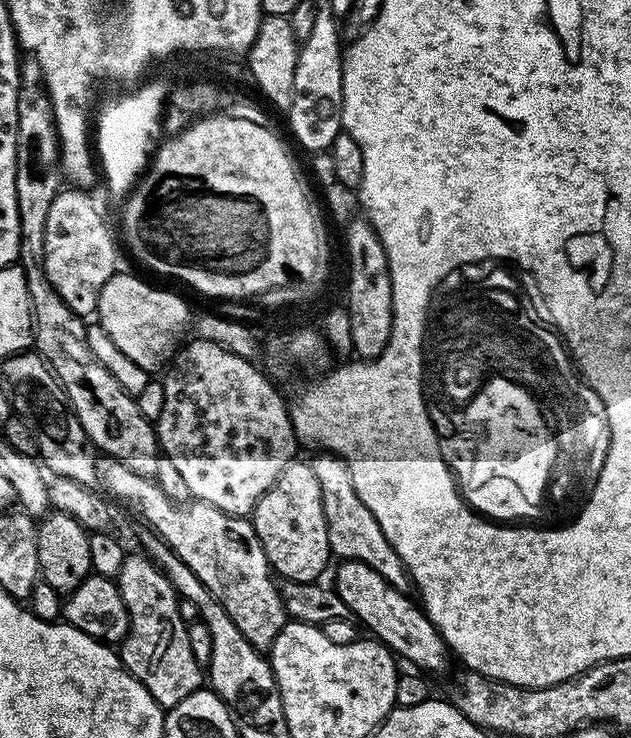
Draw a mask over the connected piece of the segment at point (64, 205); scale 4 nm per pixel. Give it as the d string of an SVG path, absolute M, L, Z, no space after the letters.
M75 186L65 187L50 202L50 214L46 214L46 246L44 269L48 280L56 287L56 293L79 316L88 318L97 311L102 286L117 275L116 240L108 229L102 213L96 209L87 191Z

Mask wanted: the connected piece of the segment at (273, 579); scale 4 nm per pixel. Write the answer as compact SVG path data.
M104 456L99 461L98 480L101 485L104 483L103 491L113 501L129 504L133 514L141 516L148 523L145 525L168 545L168 549L198 574L202 586L206 586L222 610L230 614L246 642L267 653L290 617L280 597L277 577L266 558L266 550L262 550L262 542L251 519L231 516L218 510L218 506L210 506L201 500L176 504L163 493L153 477L134 474L134 470L122 466L122 462L113 456Z

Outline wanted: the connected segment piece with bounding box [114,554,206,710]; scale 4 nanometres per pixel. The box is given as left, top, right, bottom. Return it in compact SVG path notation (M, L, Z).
M144 554L139 555L125 555L122 570L114 577L116 587L122 594L122 602L128 611L128 633L124 635L124 639L119 645L118 655L130 675L138 678L142 682L142 686L146 686L148 693L160 703L161 708L167 710L178 706L178 702L182 702L182 698L190 698L190 694L201 691L206 676L202 671L201 664L194 658L194 650L190 650L188 624L180 611L180 600L174 586L151 558Z

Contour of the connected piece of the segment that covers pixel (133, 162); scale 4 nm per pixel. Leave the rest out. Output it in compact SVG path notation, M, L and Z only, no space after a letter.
M152 80L149 84L141 83L132 94L126 94L122 98L112 98L106 101L97 109L94 122L94 140L98 142L96 152L102 169L102 174L106 176L108 186L108 196L116 208L121 207L125 200L131 195L136 181L147 171L152 155L158 146L156 134L160 119L163 117L167 95L170 91L170 84L164 80Z

